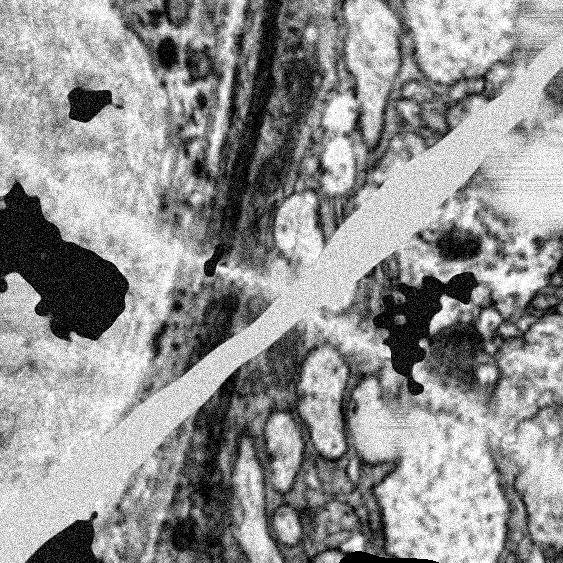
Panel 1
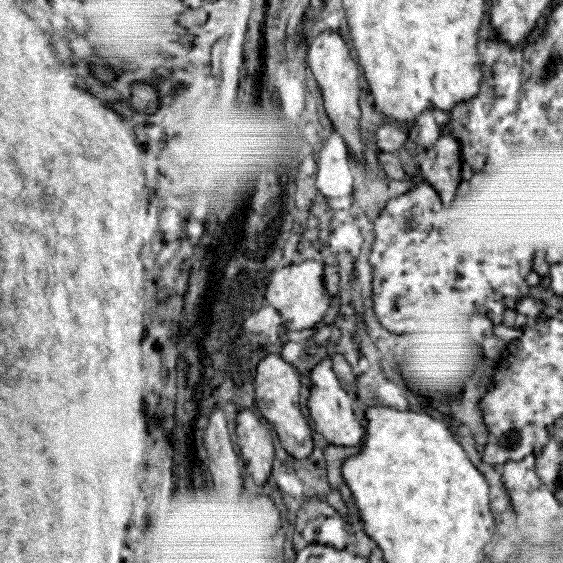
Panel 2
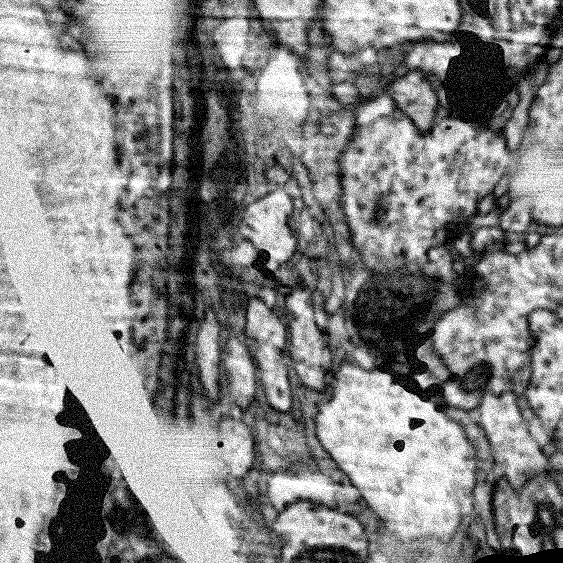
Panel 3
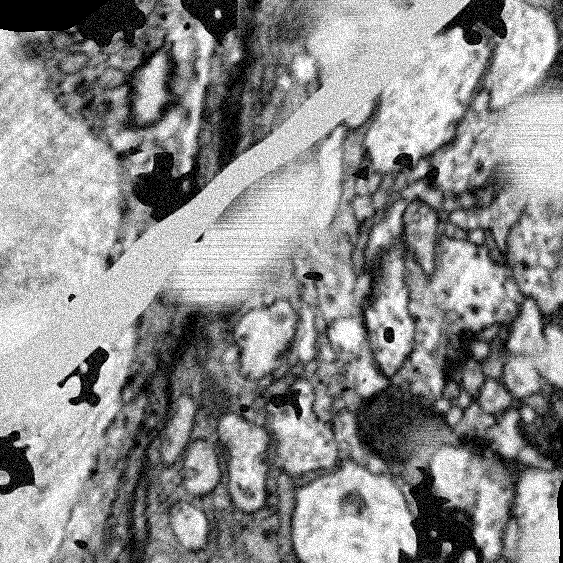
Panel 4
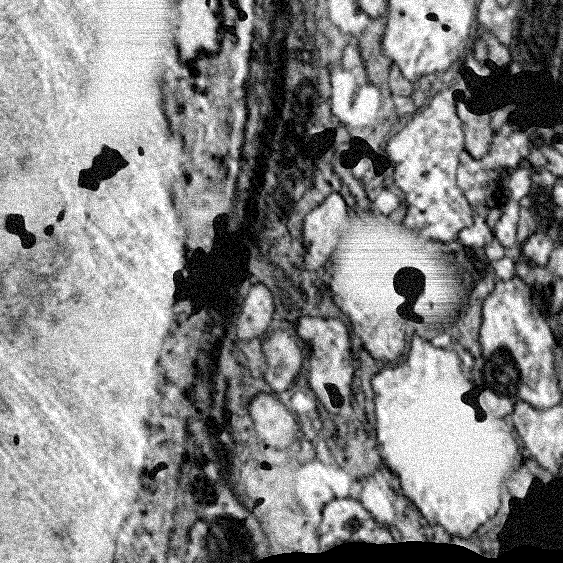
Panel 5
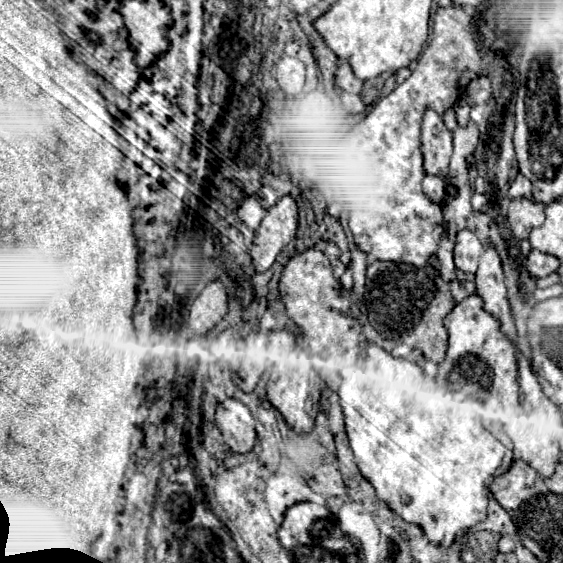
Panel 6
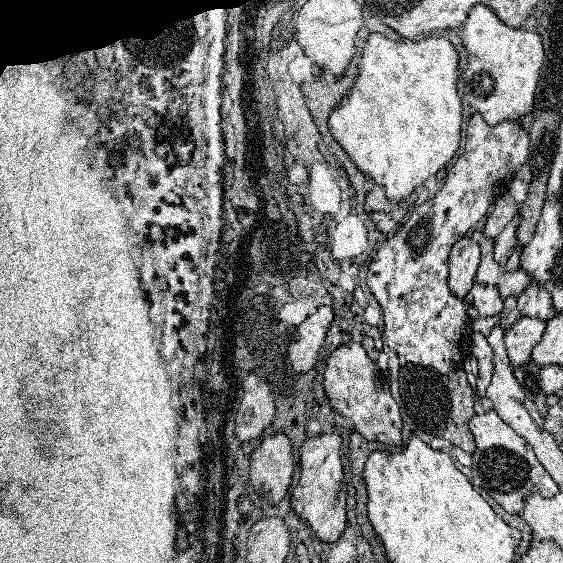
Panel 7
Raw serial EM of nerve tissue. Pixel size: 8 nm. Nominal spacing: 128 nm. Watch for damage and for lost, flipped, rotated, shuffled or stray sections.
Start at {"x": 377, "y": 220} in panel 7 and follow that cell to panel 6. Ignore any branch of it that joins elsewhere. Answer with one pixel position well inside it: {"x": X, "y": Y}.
{"x": 354, "y": 104}

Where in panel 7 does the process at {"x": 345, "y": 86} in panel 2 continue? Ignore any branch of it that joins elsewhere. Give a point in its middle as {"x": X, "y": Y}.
{"x": 327, "y": 24}

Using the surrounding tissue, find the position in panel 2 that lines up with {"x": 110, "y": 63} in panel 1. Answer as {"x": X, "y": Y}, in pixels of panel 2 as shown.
{"x": 86, "y": 138}

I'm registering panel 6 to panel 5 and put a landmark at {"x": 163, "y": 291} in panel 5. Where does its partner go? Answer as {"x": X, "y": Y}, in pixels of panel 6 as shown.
{"x": 123, "y": 294}

